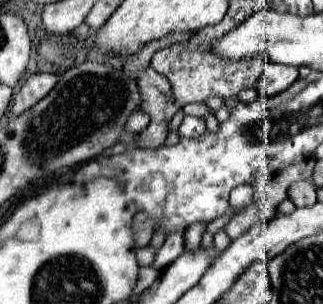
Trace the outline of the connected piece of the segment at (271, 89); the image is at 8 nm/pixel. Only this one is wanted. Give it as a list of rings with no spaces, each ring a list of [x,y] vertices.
[[[267,63],[265,71],[257,83],[261,95],[277,95],[285,91],[285,65]]]

